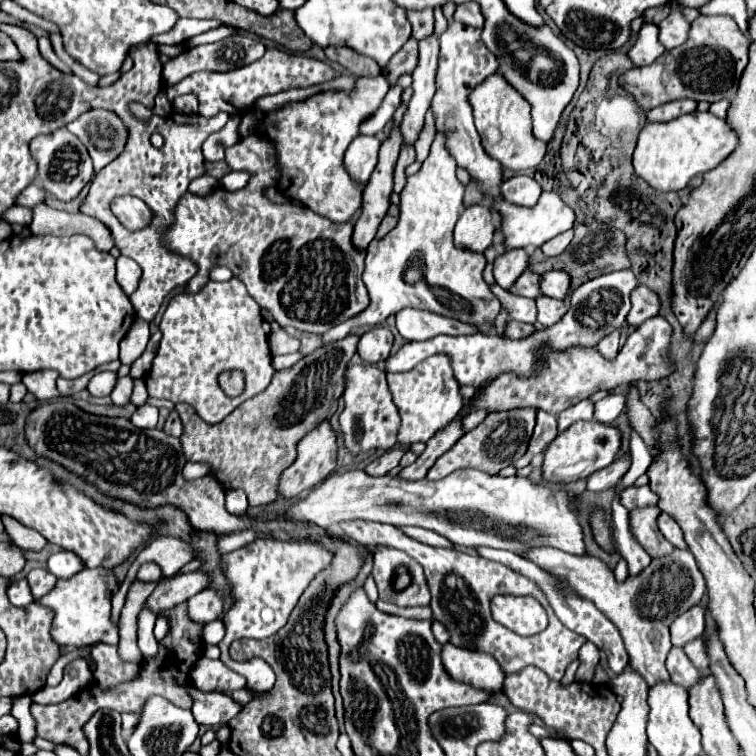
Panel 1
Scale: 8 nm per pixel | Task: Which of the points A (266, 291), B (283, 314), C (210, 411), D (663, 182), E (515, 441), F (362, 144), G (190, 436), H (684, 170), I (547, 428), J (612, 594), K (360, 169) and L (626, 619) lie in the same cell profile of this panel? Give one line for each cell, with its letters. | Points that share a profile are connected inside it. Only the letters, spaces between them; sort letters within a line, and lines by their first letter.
A B
C
D H
E
F K
G
I
J L

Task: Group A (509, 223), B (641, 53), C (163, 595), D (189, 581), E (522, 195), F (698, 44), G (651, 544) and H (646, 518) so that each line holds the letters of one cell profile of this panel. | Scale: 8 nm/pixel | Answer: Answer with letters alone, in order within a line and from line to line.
A
B
C D
E
F
G H

